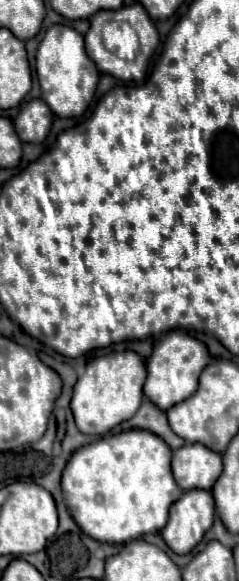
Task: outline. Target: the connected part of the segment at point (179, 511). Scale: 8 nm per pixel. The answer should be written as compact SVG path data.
M186 491L170 507L170 519L162 529L166 545L178 553L190 553L214 523L214 499L210 491Z

